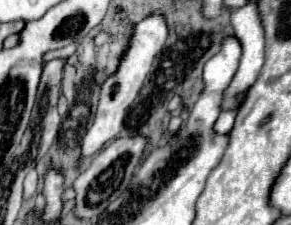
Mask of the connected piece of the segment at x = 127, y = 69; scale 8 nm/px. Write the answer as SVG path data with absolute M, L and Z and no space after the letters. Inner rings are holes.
M148 16L144 18L140 24L136 24L134 28L134 36L130 42L130 48L126 52L126 56L122 58L122 64L118 68L118 72L114 76L110 76L104 84L102 84L102 92L100 92L100 102L98 102L98 112L94 118L94 124L90 126L90 130L84 136L82 142L82 156L94 156L106 142L114 140L118 136L118 132L124 126L124 118L126 118L126 110L132 106L132 102L136 100L140 88L146 82L146 76L152 68L152 62L156 58L156 54L162 50L164 42L168 36L168 28L166 28L166 20L162 16Z

